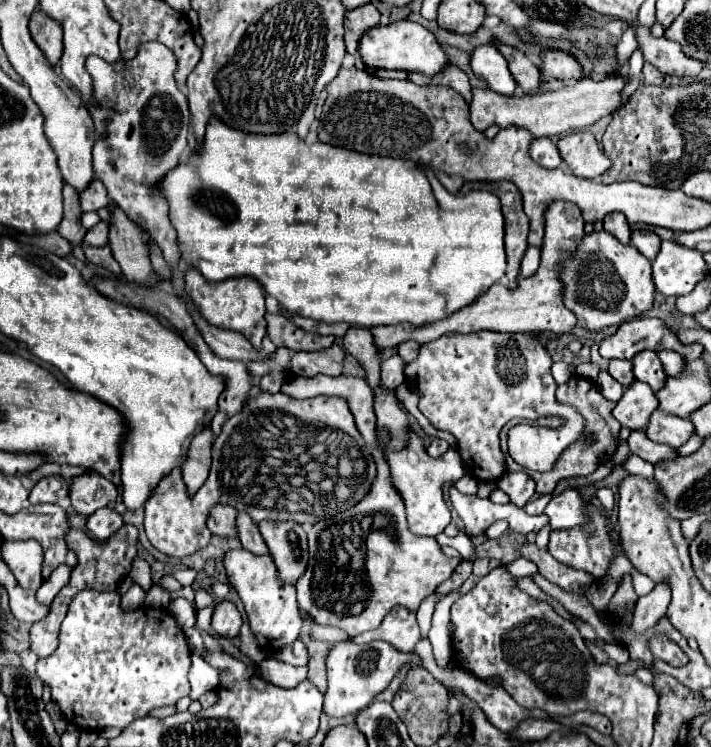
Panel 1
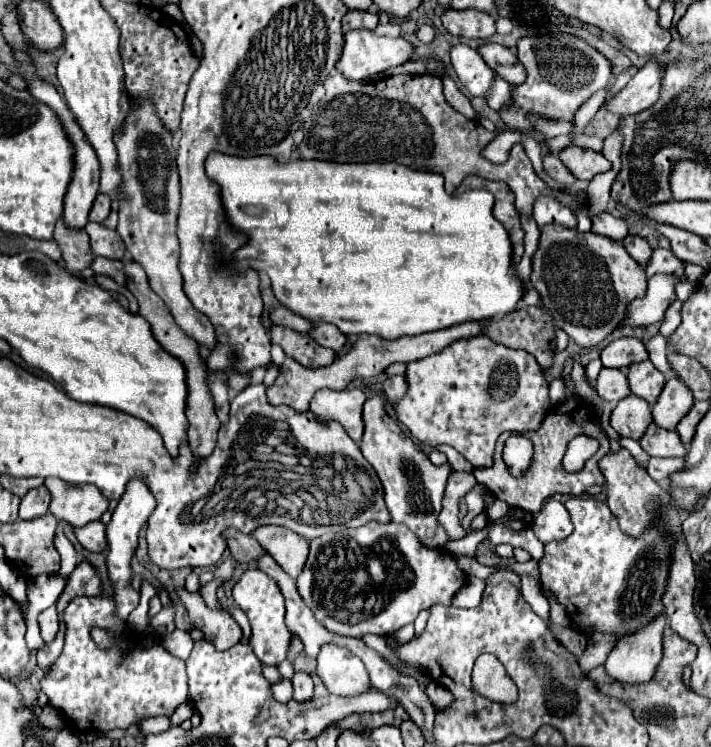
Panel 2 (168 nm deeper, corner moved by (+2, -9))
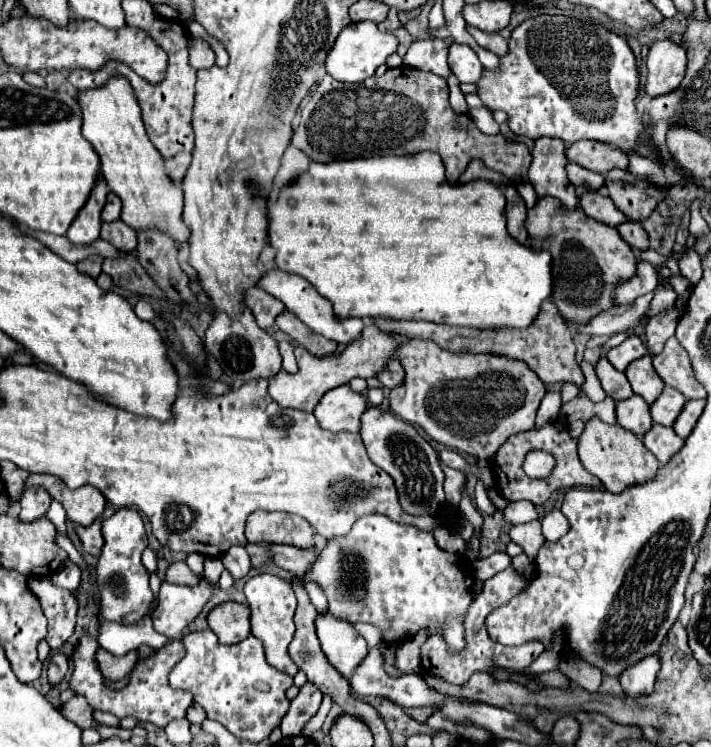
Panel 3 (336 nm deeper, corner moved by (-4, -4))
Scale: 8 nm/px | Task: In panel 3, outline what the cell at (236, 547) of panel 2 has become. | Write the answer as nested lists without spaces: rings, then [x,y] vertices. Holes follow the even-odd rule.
[[[317,542],[315,548],[311,550],[299,550],[295,546],[281,546],[281,544],[271,544],[269,552],[271,558],[277,566],[281,566],[283,570],[293,572],[295,576],[303,578],[303,574],[307,574],[307,568],[311,568],[311,562],[315,562],[315,558],[319,556],[319,552],[323,550],[323,542]]]

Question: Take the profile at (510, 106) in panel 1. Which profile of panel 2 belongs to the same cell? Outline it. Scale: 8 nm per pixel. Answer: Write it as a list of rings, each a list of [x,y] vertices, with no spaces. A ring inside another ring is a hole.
[[[649,61],[643,69],[635,73],[635,77],[619,93],[615,93],[605,103],[605,109],[619,117],[643,111],[657,101],[659,87],[661,87],[659,65],[655,61]]]

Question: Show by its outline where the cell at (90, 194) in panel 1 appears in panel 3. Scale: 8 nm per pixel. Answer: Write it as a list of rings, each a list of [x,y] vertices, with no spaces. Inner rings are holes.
[[[111,192],[107,196],[107,204],[105,204],[103,212],[101,212],[101,218],[103,218],[103,222],[113,222],[113,220],[119,218],[119,214],[121,214],[121,198]]]

